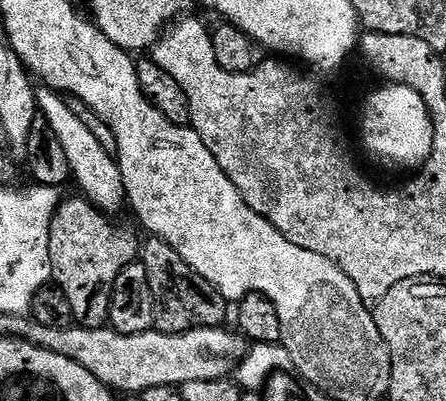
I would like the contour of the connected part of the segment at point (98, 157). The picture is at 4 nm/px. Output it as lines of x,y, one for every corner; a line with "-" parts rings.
45,87
37,90
38,112
48,119
52,131
56,131
56,139
60,139
60,144
64,146
64,156
68,159
68,167
72,174
73,184
78,184
81,196
101,209
107,215
115,215
127,204
126,188
122,172
118,166
115,154
104,151
100,143
96,140
96,135
72,115
72,104
63,94

